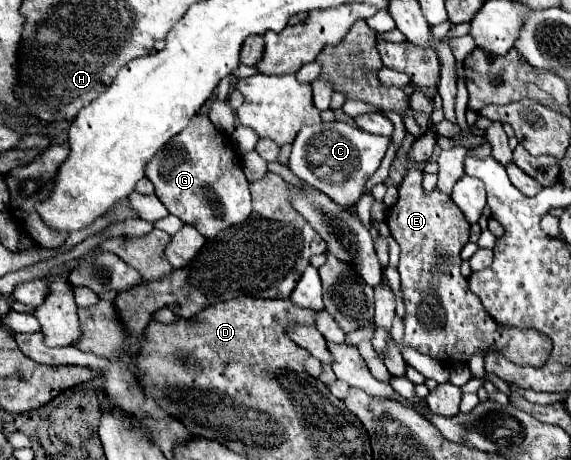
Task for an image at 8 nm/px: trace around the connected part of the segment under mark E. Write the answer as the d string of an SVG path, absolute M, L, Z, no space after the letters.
M406 169L398 187L398 201L388 211L388 227L400 245L398 271L402 277L402 297L406 305L404 315L404 347L430 355L444 363L466 363L478 349L490 351L496 345L510 361L518 365L540 367L550 355L550 337L536 329L504 327L488 317L476 293L468 289L466 277L460 273L460 251L468 243L470 223L454 205L450 195L440 189L430 193L422 187L422 171Z

